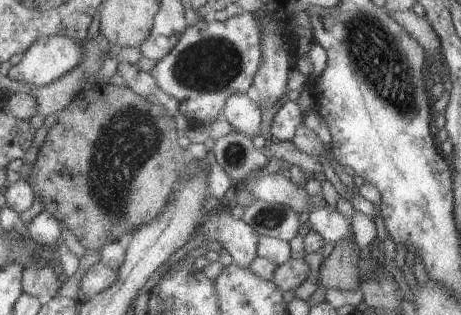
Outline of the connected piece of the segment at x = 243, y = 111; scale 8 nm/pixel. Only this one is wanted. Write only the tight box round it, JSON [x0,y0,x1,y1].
[222,94,261,139]

